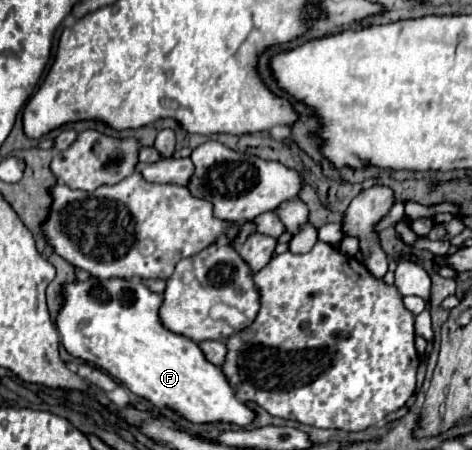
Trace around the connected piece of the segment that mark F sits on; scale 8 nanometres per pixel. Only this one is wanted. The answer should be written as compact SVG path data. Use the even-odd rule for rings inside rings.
M91 278L87 282L75 282L65 286L63 296L65 296L65 306L57 318L57 330L61 334L61 342L65 350L71 356L81 358L87 364L93 364L105 370L109 376L123 382L135 396L149 400L157 408L173 410L191 424L223 422L223 424L235 424L235 426L249 426L257 418L255 410L237 398L237 392L225 378L223 370L211 364L191 338L175 334L163 326L159 318L163 296L147 290L141 284L141 280Z

